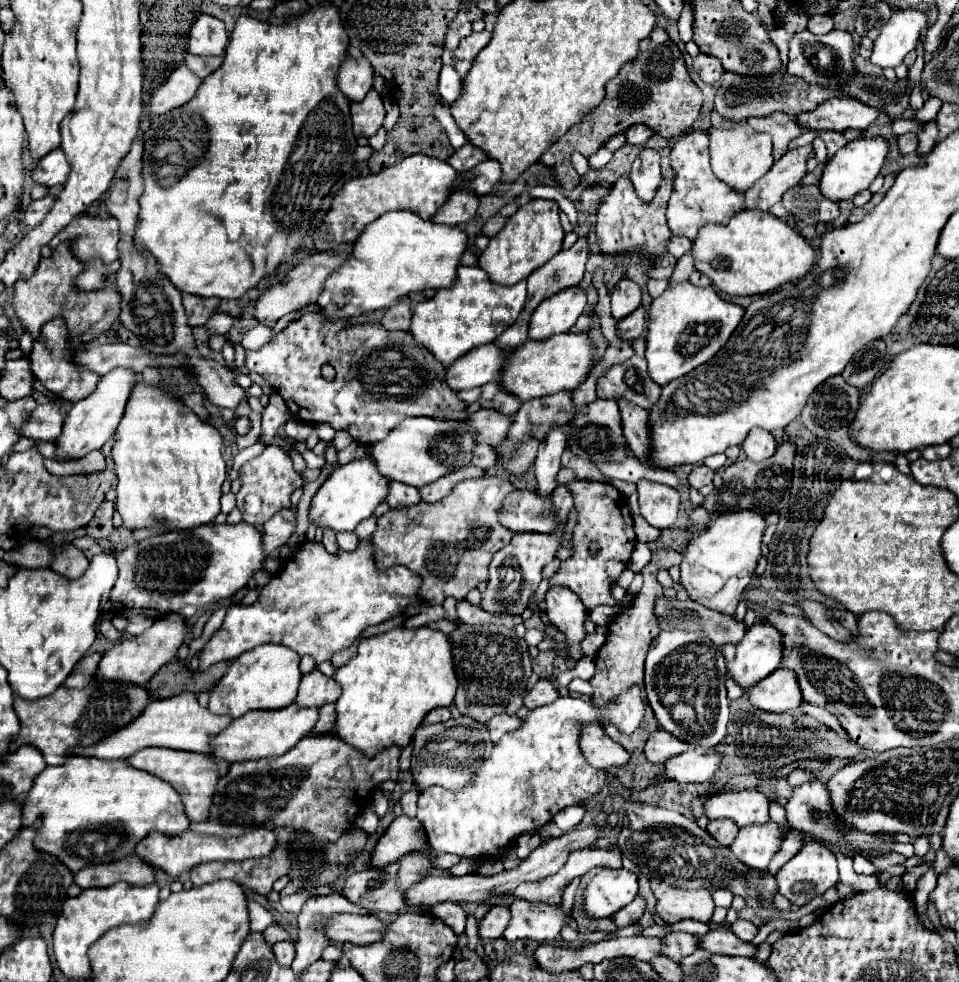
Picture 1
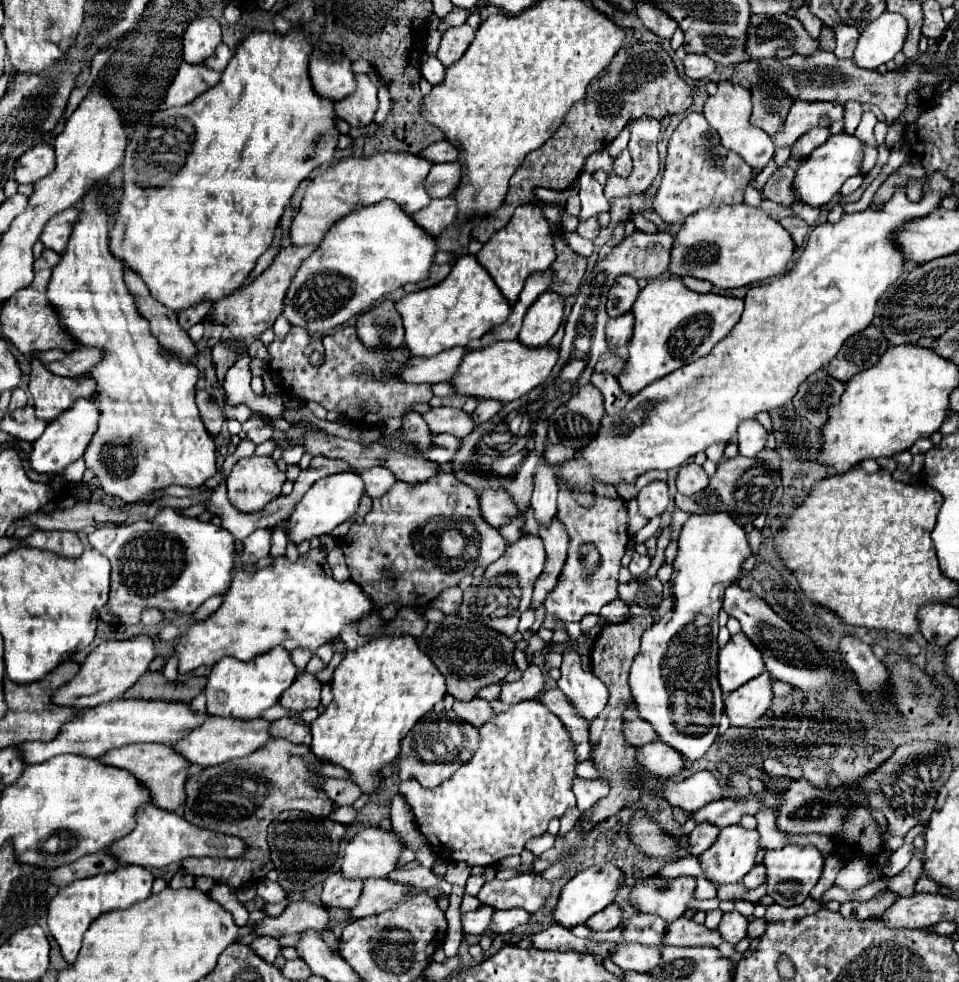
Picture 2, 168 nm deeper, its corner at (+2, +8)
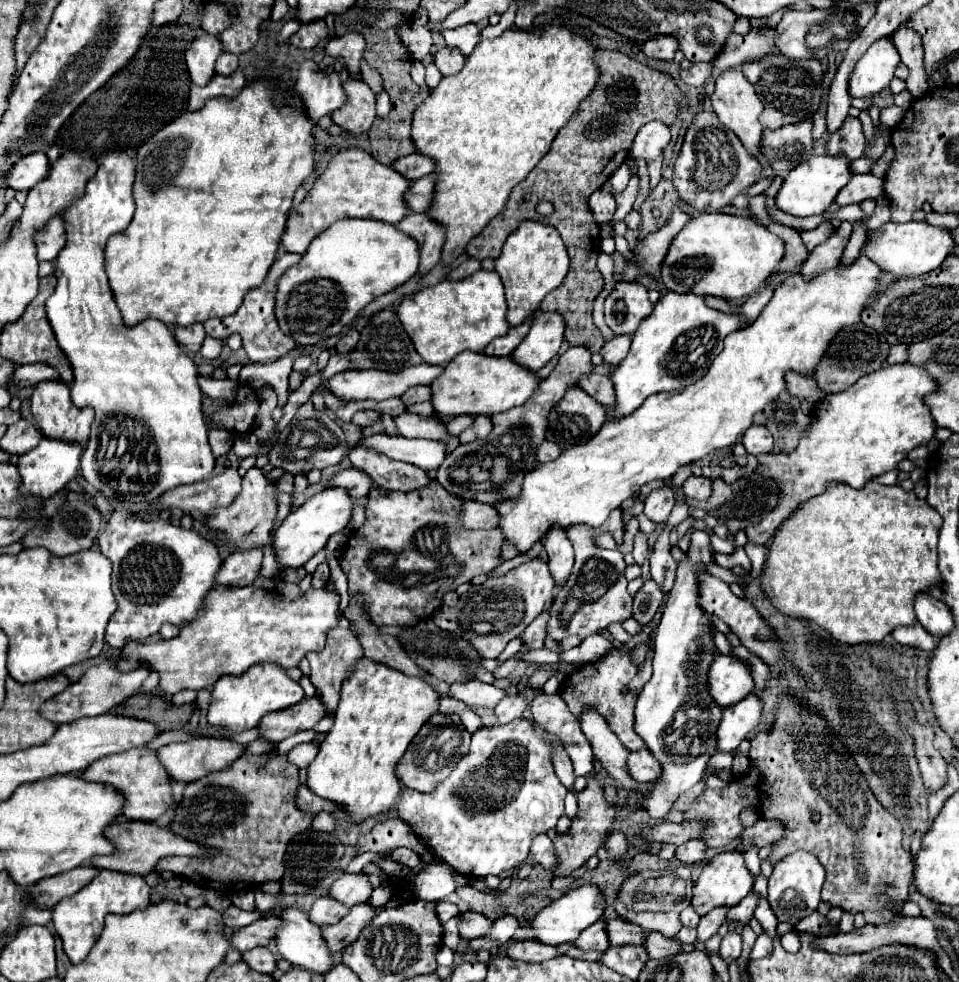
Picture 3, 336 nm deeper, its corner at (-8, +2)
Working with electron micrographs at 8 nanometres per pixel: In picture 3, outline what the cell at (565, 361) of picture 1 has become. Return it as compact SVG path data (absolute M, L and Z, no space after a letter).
M460 353L456 361L450 361L444 373L432 383L432 405L436 413L456 415L496 415L512 407L524 405L532 391L540 387L538 373L518 365L512 357L488 357L484 353Z

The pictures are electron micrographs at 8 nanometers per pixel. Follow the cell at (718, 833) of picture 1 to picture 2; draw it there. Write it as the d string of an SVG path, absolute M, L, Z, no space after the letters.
M702 823L702 825L696 825L696 829L688 835L688 843L690 843L690 851L694 857L702 855L702 851L706 851L714 839L718 837L720 829L714 827L712 823Z

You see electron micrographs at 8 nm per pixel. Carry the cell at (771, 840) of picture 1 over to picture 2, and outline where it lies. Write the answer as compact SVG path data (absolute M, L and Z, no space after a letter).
M738 825L724 827L710 849L698 861L710 883L738 883L754 867L758 853L758 831L748 831Z

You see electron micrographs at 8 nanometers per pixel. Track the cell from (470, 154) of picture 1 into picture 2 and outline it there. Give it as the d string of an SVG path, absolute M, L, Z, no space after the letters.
M438 141L432 143L430 147L426 147L424 151L418 153L422 159L428 159L430 163L448 163L448 161L456 161L456 149L446 143L446 141Z

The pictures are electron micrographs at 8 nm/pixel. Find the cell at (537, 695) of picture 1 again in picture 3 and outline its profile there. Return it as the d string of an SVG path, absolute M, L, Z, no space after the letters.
M518 693L518 695L508 695L504 697L498 705L496 705L496 717L498 717L498 723L504 725L504 723L510 723L512 719L516 717L522 717L522 713L528 709L530 701L524 693Z

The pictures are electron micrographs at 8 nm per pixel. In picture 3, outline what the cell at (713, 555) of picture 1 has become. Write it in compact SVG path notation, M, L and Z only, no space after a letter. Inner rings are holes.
M694 531L690 549L678 563L676 583L668 593L662 621L654 631L654 673L640 691L636 703L636 733L640 733L646 747L662 765L662 777L642 801L642 807L652 819L664 819L676 797L704 779L708 761L716 753L716 725L720 725L722 709L708 693L708 669L718 655L712 635L716 627L698 603L700 573L704 573L710 565L716 565L716 551L712 549L710 535L706 531ZM684 705L698 705L702 715L708 715L710 719L706 719L706 723L688 721L682 727L674 727L674 713Z

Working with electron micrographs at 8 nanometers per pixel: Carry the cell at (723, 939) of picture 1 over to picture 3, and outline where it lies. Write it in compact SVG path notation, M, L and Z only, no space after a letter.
M648 933L644 947L652 959L668 959L682 953L682 943L674 937L664 937L662 933Z

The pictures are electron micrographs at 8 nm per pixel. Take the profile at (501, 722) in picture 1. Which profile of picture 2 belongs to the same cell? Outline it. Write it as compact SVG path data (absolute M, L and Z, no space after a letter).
M472 699L468 703L462 703L462 701L454 701L452 705L452 711L462 719L462 721L470 721L474 727L482 727L486 723L486 719L490 715L494 715L490 711L490 703L484 701L484 699Z

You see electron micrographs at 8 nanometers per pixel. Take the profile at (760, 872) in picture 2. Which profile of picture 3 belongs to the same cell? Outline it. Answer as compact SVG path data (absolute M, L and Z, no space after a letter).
M752 891L746 899L740 901L740 907L732 907L728 911L728 921L740 921L740 923L748 923L754 915L754 909L758 907L758 901L760 901L760 893Z

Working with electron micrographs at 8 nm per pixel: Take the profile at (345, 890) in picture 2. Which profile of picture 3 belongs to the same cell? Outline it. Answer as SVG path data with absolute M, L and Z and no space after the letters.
M322 895L314 901L310 909L310 921L316 925L332 925L338 923L350 909L346 905L340 905L340 901L332 901L332 897Z

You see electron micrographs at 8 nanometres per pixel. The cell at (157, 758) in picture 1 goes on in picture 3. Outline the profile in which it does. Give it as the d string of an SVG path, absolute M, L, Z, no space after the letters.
M148 747L130 749L124 753L102 757L92 767L88 767L82 777L86 777L88 781L104 781L104 783L120 789L126 797L126 805L122 809L122 815L126 819L154 821L174 805L174 793L172 793L174 781L168 777L168 771L164 769L164 765L160 765L156 751L152 751Z

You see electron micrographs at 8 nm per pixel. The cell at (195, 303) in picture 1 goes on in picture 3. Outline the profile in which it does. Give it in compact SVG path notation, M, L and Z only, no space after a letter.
M194 323L194 325L188 325L188 327L176 327L174 335L176 335L176 341L180 345L184 345L186 351L190 351L190 353L198 353L200 345L206 337L202 323Z

